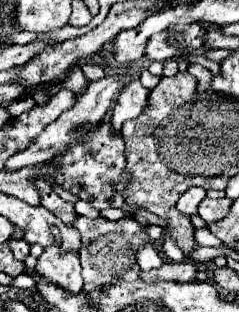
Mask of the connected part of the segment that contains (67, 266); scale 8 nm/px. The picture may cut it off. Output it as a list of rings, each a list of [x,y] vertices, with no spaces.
[[[60,238],[48,248],[44,248],[38,258],[36,272],[40,272],[48,282],[62,286],[64,290],[78,294],[82,292],[82,268],[78,254],[74,250],[60,250]]]

